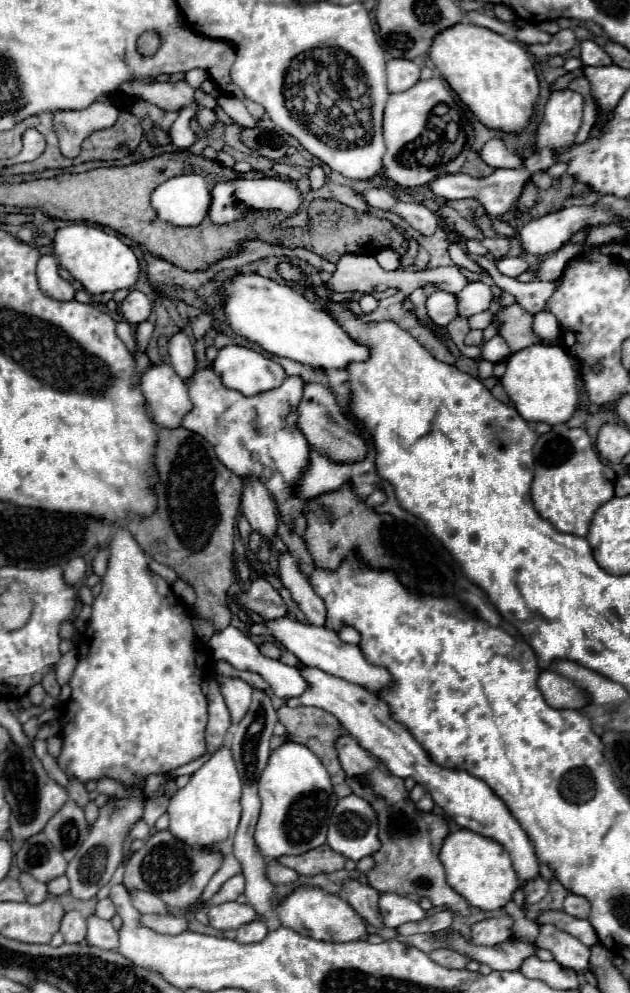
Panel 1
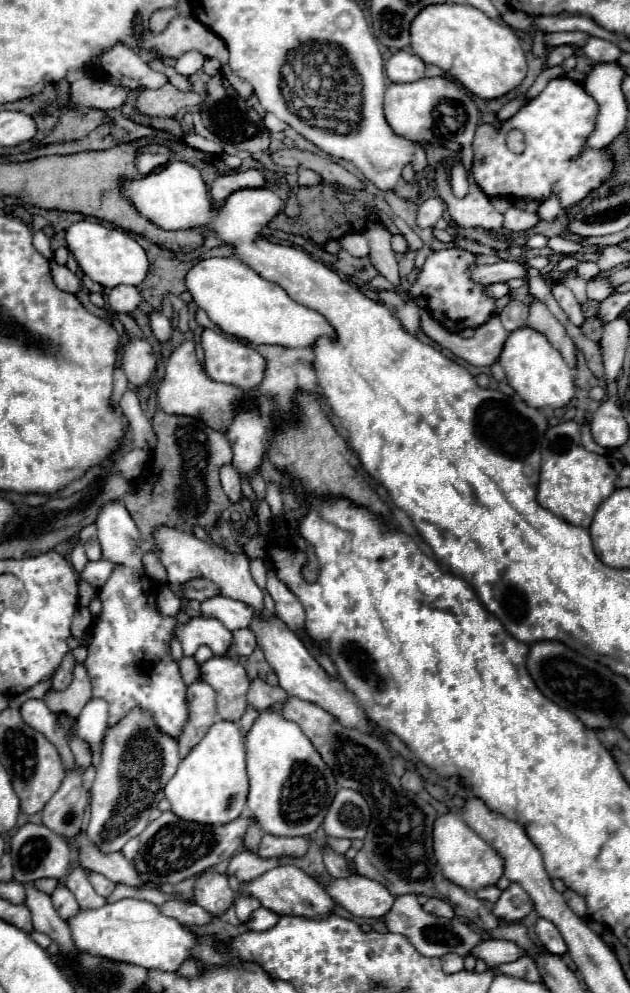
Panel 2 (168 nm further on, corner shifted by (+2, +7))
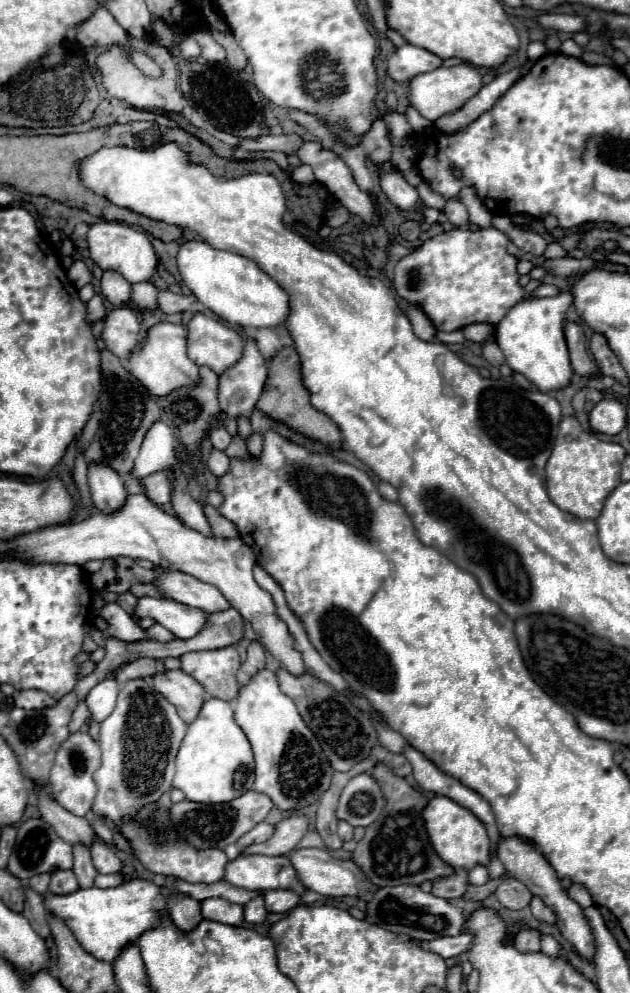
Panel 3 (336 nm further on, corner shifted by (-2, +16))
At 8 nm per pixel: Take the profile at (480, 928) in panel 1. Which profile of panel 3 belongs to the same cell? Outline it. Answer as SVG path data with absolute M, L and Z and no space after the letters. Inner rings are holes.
M505 878L505 880L499 884L495 896L499 898L501 906L505 906L505 908L509 908L509 910L521 910L521 908L525 908L525 906L531 902L531 898L533 898L533 894L527 890L527 886L525 886L523 882L515 880L515 878Z

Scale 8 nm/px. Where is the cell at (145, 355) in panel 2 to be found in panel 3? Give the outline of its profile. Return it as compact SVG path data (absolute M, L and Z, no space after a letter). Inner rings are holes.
M127 306L107 312L103 318L101 340L115 356L125 360L131 354L131 348L141 340L141 324L135 312Z

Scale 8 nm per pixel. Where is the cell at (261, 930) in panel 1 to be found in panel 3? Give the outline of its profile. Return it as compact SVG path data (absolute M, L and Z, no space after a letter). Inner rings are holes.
M269 890L265 892L265 904L269 912L289 912L301 902L301 896L293 890Z

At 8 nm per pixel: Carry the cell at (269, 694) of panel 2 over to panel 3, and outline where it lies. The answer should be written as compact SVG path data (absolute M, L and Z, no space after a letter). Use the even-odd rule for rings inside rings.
M253 640L249 644L249 648L247 648L247 660L237 672L237 680L241 684L245 684L255 672L259 672L263 668L265 668L265 648L263 648L263 644L259 640Z

